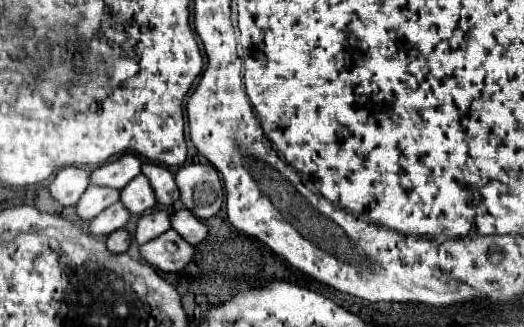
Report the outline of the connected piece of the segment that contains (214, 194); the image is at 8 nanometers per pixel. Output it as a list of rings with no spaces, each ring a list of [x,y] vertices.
[[[186,164],[176,174],[180,200],[198,218],[210,218],[224,204],[224,186],[220,174],[210,164]]]

